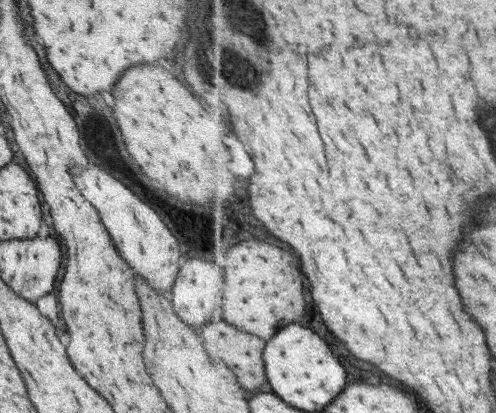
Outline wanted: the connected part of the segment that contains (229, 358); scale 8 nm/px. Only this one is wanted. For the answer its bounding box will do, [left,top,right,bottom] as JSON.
[202,322,268,390]

